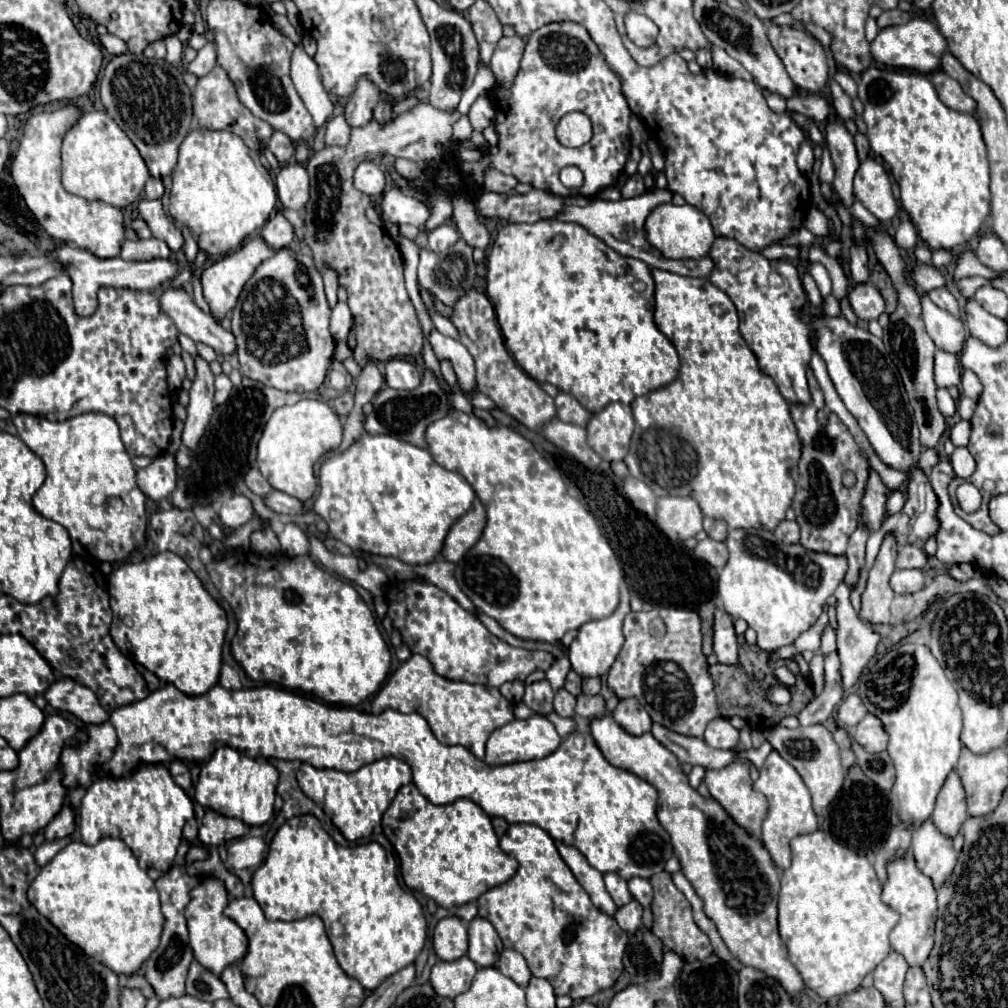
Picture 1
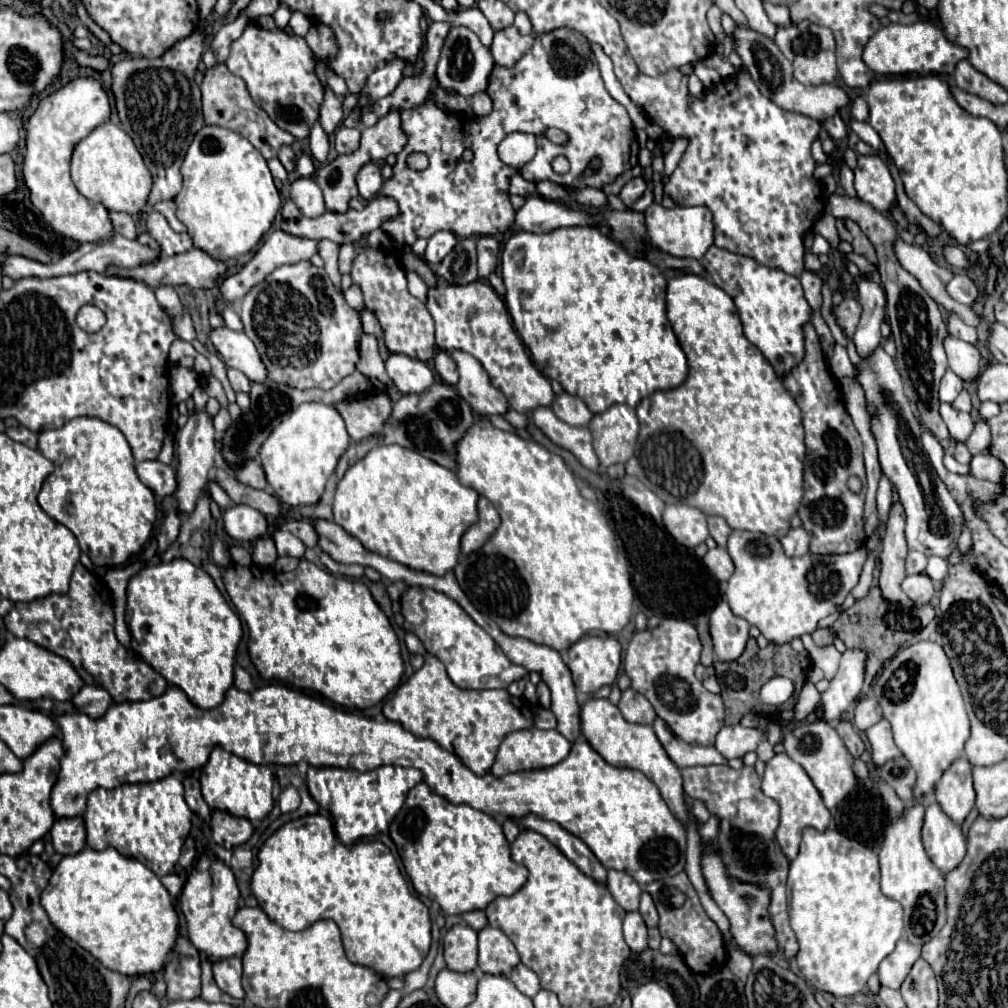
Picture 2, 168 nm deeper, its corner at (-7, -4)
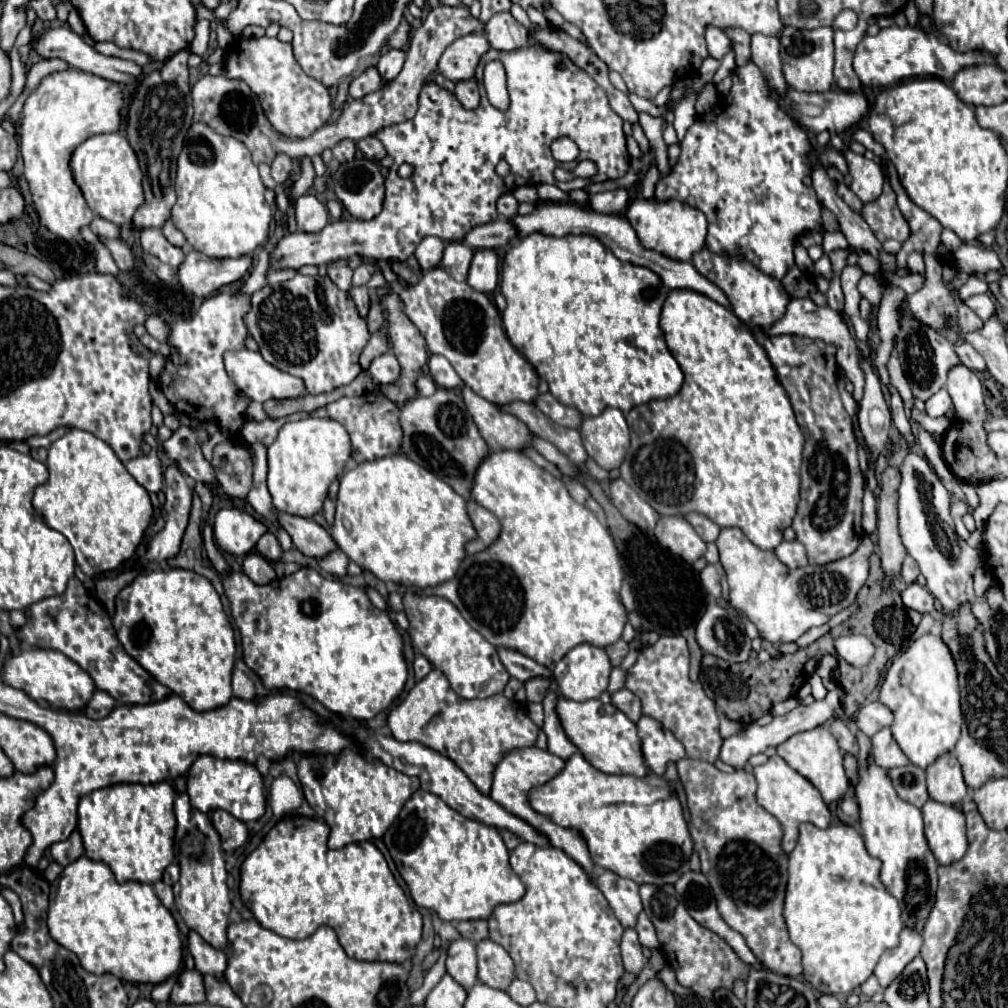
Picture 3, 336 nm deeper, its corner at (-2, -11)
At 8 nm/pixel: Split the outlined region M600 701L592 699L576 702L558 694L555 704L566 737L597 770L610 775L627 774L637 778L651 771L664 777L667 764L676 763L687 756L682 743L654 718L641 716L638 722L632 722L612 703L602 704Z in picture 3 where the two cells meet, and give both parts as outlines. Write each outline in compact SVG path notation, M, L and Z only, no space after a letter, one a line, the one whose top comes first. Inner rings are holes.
M557 695L556 714L566 737L597 770L610 775L627 774L641 778L649 772L649 769L642 757L636 723L628 719L612 703L602 704L600 701L592 699L576 702Z
M641 716L635 723L640 737L642 757L652 773L664 777L667 764L676 763L687 756L682 743L654 718Z

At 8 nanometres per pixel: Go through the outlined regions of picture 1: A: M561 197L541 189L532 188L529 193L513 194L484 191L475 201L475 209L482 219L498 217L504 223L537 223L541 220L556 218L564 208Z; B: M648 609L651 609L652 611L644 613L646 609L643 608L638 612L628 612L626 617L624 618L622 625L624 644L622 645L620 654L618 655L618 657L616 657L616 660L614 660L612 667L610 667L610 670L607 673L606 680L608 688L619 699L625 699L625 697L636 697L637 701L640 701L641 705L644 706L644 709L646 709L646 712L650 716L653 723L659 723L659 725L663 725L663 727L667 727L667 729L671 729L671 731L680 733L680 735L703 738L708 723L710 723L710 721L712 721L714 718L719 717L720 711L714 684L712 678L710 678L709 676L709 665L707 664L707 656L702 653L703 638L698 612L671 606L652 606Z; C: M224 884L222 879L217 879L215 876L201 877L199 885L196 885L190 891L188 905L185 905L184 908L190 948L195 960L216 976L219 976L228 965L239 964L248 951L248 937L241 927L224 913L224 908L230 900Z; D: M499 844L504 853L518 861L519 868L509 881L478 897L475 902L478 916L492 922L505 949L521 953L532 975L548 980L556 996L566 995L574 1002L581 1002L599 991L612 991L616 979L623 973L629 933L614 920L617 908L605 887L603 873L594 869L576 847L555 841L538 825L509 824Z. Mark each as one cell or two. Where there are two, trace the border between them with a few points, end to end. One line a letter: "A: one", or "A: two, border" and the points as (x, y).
A: one
B: one
C: one
D: two, border (555, 841), (559, 856), (590, 897), (591, 902), (597, 908), (613, 916)

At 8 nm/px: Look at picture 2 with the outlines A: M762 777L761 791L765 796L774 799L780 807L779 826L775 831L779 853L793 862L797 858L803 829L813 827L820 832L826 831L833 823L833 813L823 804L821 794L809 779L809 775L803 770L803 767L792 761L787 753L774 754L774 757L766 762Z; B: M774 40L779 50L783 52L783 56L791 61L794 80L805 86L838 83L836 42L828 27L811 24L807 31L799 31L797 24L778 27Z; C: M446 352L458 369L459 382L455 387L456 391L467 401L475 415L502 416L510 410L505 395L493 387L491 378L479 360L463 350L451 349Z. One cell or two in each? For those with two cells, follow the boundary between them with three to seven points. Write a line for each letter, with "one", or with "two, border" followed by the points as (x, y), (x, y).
A: one
B: one
C: one

